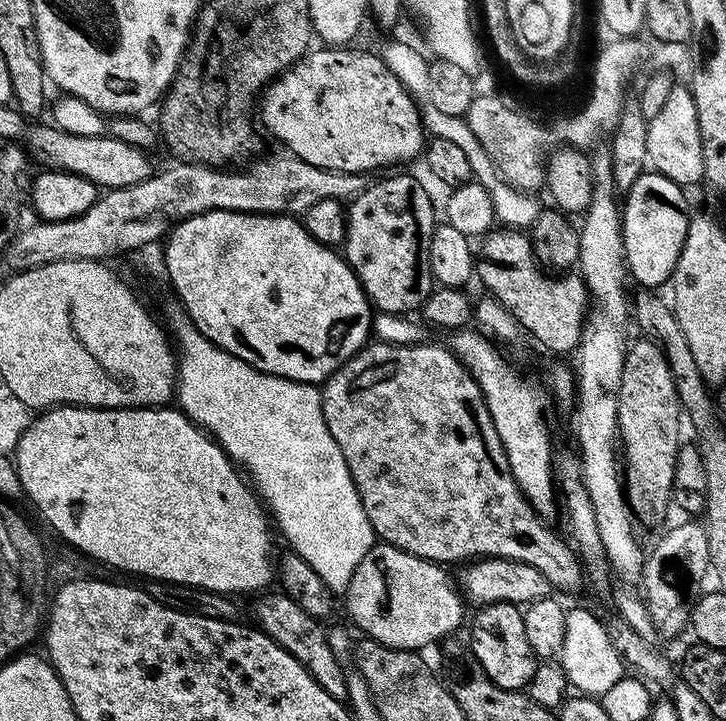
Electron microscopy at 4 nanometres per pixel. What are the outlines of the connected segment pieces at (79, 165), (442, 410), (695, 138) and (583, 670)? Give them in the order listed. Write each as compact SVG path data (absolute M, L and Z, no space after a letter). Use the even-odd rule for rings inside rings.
M43 122L31 123L29 125L31 127L24 134L24 140L22 139L25 151L28 153L29 157L33 161L38 160L42 163L40 164L42 166L61 172L76 173L80 177L94 182L98 188L106 190L136 185L138 182L144 181L148 179L149 176L153 175L154 167L152 168L148 158L150 156L138 147L120 141L109 134L98 137L70 135L53 124L47 123L46 125L42 123Z
M372 342L367 346L360 349L356 355L351 356L342 367L332 373L322 385L320 393L320 401L322 402L322 414L326 418L326 426L330 430L330 438L334 438L334 442L338 442L338 450L342 450L342 458L346 458L346 466L350 470L350 478L354 478L354 486L358 490L358 498L362 502L362 510L366 510L366 518L370 518L370 526L376 531L377 537L383 543L392 544L398 550L406 550L410 554L414 554L423 560L430 560L433 564L441 566L453 566L452 564L459 565L461 562L471 562L477 558L487 558L493 556L494 558L502 558L503 560L513 560L514 562L522 562L534 566L534 570L542 570L542 574L546 574L546 582L550 582L553 589L559 592L576 592L580 588L580 583L584 580L585 569L580 563L579 557L576 556L575 551L571 548L567 539L562 538L556 532L551 532L547 528L545 521L537 514L536 510L524 499L524 495L520 492L518 482L514 478L514 474L510 470L510 462L506 458L506 450L502 446L502 438L498 438L498 430L494 430L494 418L490 418L490 410L486 410L486 398L482 394L482 390L478 386L478 382L470 374L470 370L462 361L452 353L451 347L440 344L428 344L429 342L421 342L419 344L385 344L383 342Z
M676 84L656 118L649 121L647 130L647 156L649 165L664 177L683 188L699 185L704 178L704 159L698 129L695 100L689 87Z
M571 607L566 618L565 641L558 657L569 685L583 695L598 698L610 690L615 683L625 679L626 665L620 652L613 646L611 633L586 608Z

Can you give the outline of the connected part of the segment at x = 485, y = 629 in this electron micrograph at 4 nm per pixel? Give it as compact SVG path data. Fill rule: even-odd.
M498 602L485 604L477 612L480 613L472 620L471 656L498 686L517 690L527 689L538 658L534 650L530 650L530 642L526 638L526 625L522 623L523 611L515 604Z

